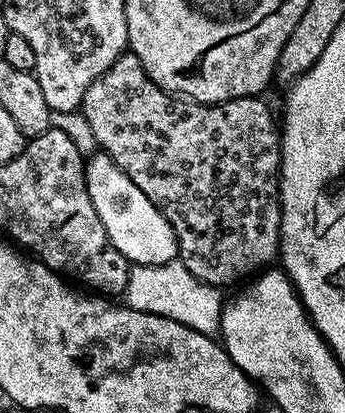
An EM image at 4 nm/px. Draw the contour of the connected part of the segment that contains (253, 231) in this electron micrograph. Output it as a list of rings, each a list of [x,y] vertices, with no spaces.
[[[125,52],[114,62],[111,67],[93,84],[89,84],[89,92],[85,92],[81,112],[85,120],[89,120],[89,128],[93,128],[95,145],[112,158],[114,164],[129,176],[138,188],[153,202],[163,216],[167,219],[176,234],[177,248],[179,249],[178,261],[182,262],[197,280],[201,280],[210,286],[226,288],[234,282],[242,283],[248,276],[270,267],[279,257],[279,233],[281,232],[281,204],[279,203],[279,165],[283,159],[283,144],[281,130],[277,125],[277,118],[271,115],[269,107],[263,103],[262,97],[234,98],[228,102],[208,104],[205,102],[193,102],[190,98],[172,96],[162,90],[158,84],[148,76],[145,68],[141,68],[141,60],[130,52]]]

